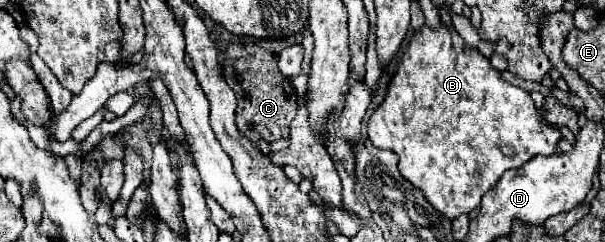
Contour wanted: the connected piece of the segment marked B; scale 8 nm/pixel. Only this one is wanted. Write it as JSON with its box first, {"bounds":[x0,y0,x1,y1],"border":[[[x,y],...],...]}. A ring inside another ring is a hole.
{"bounds":[367,25,561,221],"border":[[[423,25],[421,31],[413,35],[411,43],[407,45],[407,49],[405,49],[405,53],[403,53],[403,57],[401,57],[401,63],[399,63],[399,67],[397,67],[397,73],[393,75],[393,79],[391,79],[391,83],[389,83],[387,97],[385,97],[385,101],[375,109],[375,113],[371,115],[367,129],[369,129],[369,139],[371,139],[371,143],[373,143],[375,147],[379,147],[379,149],[389,149],[389,151],[397,153],[397,155],[399,155],[399,173],[401,173],[403,177],[407,177],[409,183],[411,183],[417,191],[421,191],[423,197],[425,197],[439,213],[443,213],[443,215],[445,215],[447,219],[451,219],[451,221],[453,221],[455,217],[459,217],[461,213],[471,213],[471,211],[475,211],[475,209],[479,207],[479,203],[481,203],[481,197],[499,181],[499,177],[501,177],[507,169],[513,169],[513,165],[523,165],[525,161],[533,159],[533,157],[539,155],[539,153],[541,153],[541,155],[553,155],[553,153],[555,153],[555,147],[557,147],[557,143],[559,143],[559,139],[561,139],[561,133],[559,133],[557,129],[553,129],[551,125],[543,123],[543,121],[537,117],[535,103],[533,103],[533,99],[531,99],[529,93],[525,93],[525,91],[519,89],[519,87],[513,87],[513,85],[509,85],[509,83],[505,83],[505,81],[499,77],[499,71],[489,65],[489,59],[487,59],[487,57],[483,57],[477,49],[469,47],[469,45],[459,37],[457,31],[453,31],[453,29],[449,29],[449,27],[443,27],[443,25],[441,25],[439,29],[435,29],[435,31]]]}

